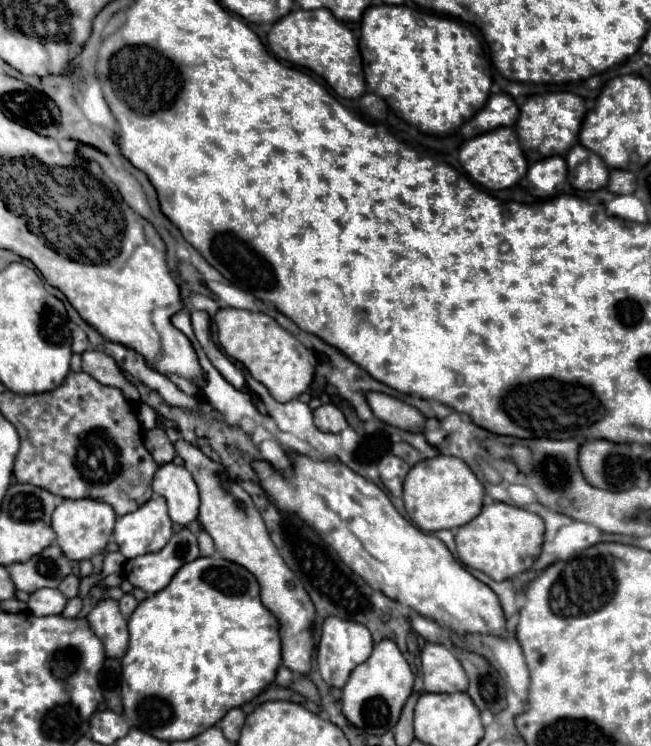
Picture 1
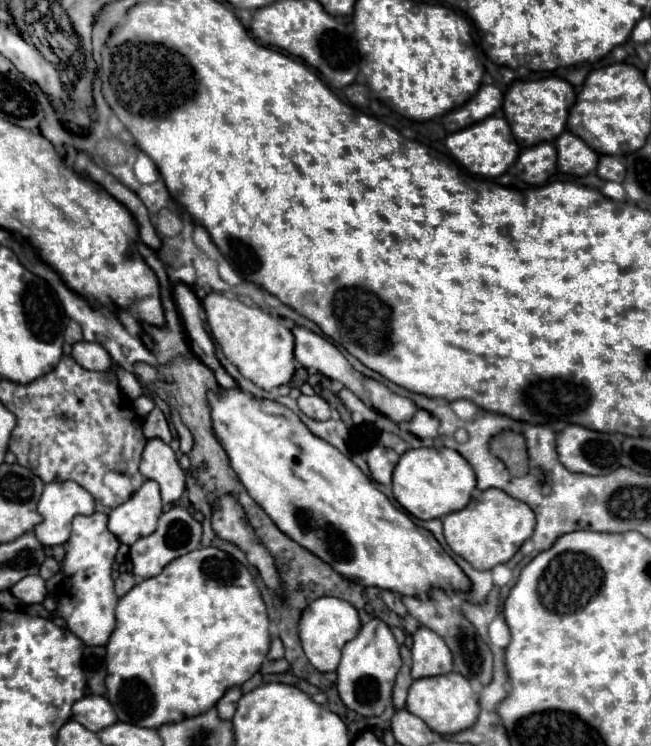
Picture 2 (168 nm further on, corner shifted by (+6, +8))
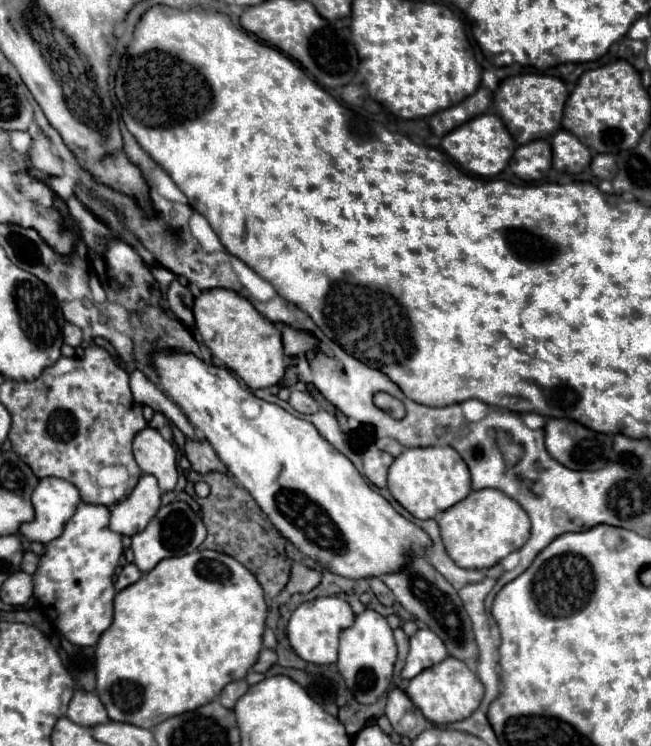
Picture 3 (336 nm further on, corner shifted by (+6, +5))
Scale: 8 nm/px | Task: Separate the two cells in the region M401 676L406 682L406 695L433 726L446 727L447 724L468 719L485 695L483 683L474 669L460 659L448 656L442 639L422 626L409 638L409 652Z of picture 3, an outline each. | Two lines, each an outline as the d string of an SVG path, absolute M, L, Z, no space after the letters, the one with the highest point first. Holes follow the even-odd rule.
M420 626L409 638L409 652L401 676L405 682L414 679L424 669L441 663L448 656L442 639L430 629Z
M446 657L441 663L424 669L414 679L406 682L405 693L433 726L446 727L447 724L464 721L478 709L485 695L483 683L475 674L474 669L455 657Z

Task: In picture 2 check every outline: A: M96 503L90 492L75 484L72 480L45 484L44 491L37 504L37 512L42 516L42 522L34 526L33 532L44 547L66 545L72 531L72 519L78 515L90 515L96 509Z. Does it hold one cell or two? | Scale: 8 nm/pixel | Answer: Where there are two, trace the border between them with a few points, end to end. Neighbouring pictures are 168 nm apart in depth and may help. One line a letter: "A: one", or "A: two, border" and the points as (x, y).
A: one

